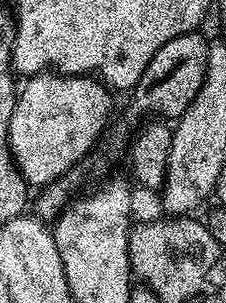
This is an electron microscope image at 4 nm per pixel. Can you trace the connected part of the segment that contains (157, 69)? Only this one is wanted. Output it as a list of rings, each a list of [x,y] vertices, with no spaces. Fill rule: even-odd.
[[[198,30],[189,33],[181,33],[181,37],[173,37],[173,41],[165,41],[157,53],[145,65],[145,73],[137,80],[130,92],[131,111],[135,115],[147,115],[143,117],[178,117],[189,109],[193,97],[197,97],[197,89],[205,81],[205,69],[207,68],[207,44],[206,38],[199,36]]]

